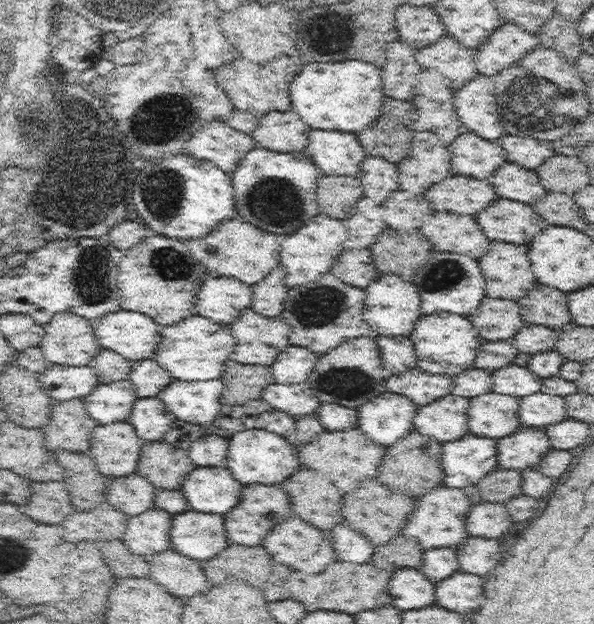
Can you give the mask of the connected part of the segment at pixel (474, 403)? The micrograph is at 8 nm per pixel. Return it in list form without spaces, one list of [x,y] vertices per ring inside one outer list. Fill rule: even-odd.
[[[487,392],[470,399],[469,432],[488,438],[508,438],[522,428],[520,398]]]

